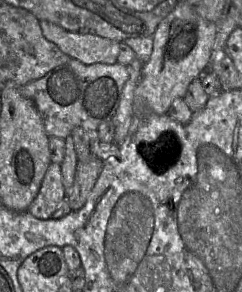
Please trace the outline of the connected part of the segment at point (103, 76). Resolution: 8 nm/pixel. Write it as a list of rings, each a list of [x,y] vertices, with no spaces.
[[[71,58],[42,78],[21,86],[19,91],[22,96],[35,103],[47,134],[65,139],[76,127],[98,130],[102,123],[113,121],[128,78],[127,67],[119,62],[84,64]]]

